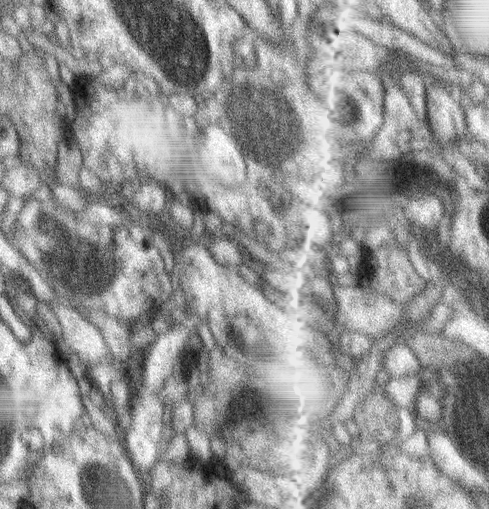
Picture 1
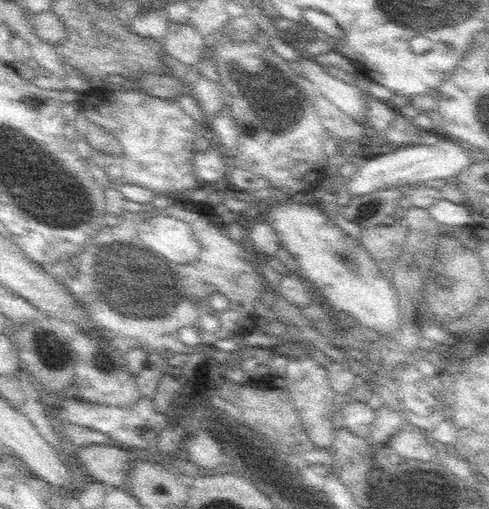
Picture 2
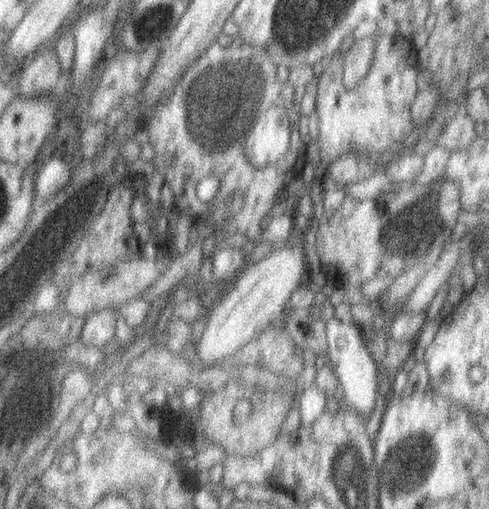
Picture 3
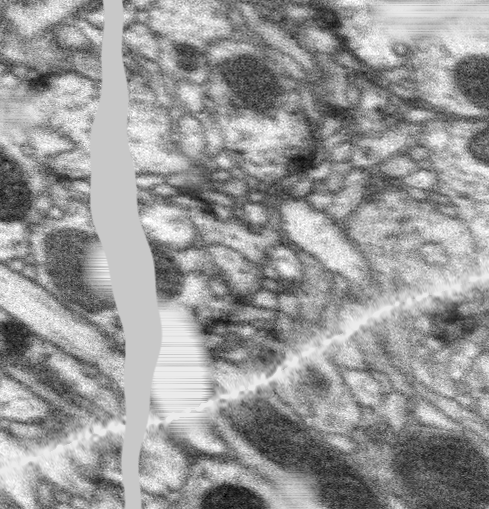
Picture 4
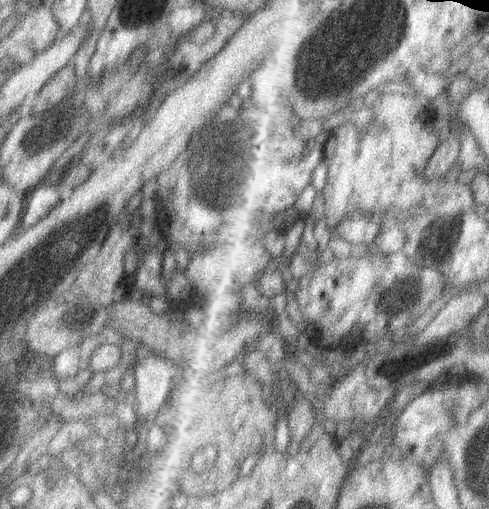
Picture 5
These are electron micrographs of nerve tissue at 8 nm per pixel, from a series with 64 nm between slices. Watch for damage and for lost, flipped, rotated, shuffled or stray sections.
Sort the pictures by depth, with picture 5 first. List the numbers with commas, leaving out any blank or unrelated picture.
5, 4, 3, 2, 1

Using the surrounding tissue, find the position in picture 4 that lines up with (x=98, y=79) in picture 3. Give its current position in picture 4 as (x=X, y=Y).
(x=69, y=397)

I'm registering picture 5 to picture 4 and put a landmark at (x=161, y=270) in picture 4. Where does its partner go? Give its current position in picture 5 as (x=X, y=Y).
(x=226, y=191)

